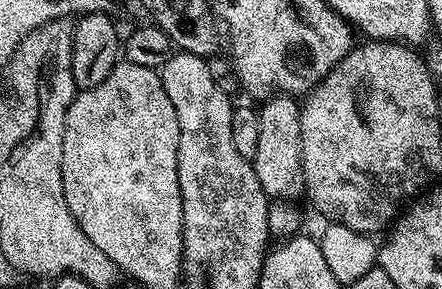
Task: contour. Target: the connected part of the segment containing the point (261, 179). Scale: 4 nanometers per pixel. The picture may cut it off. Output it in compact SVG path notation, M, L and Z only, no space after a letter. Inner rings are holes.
M276 93L259 104L257 145L250 160L252 169L258 179L260 190L269 197L284 197L292 186L297 186L300 172L300 106L295 98L284 93Z

